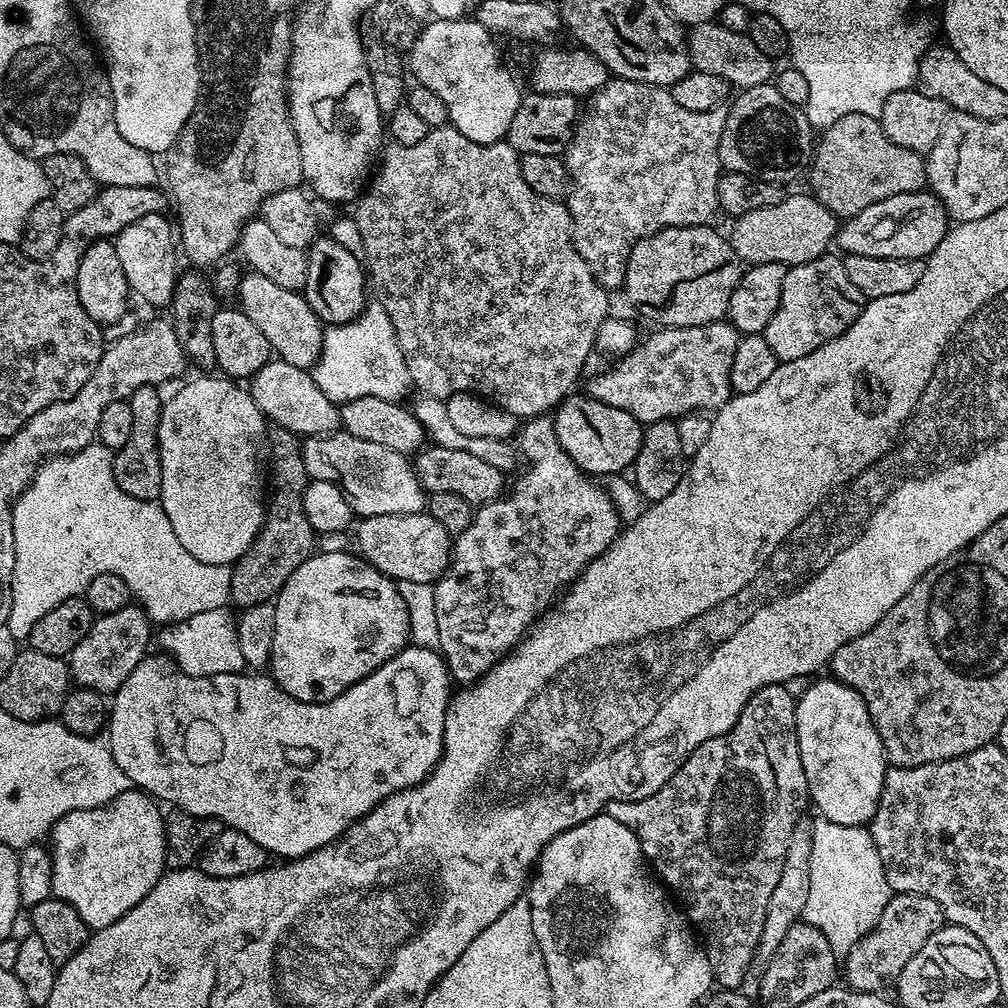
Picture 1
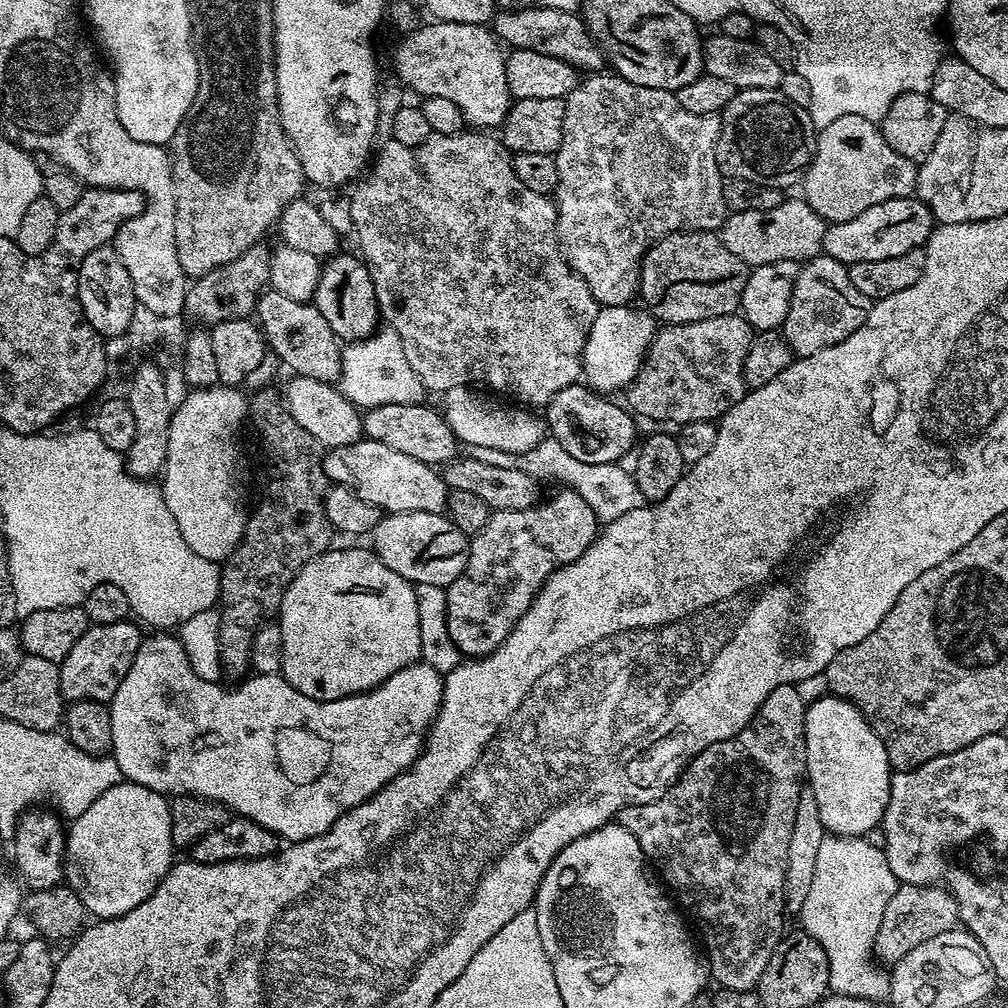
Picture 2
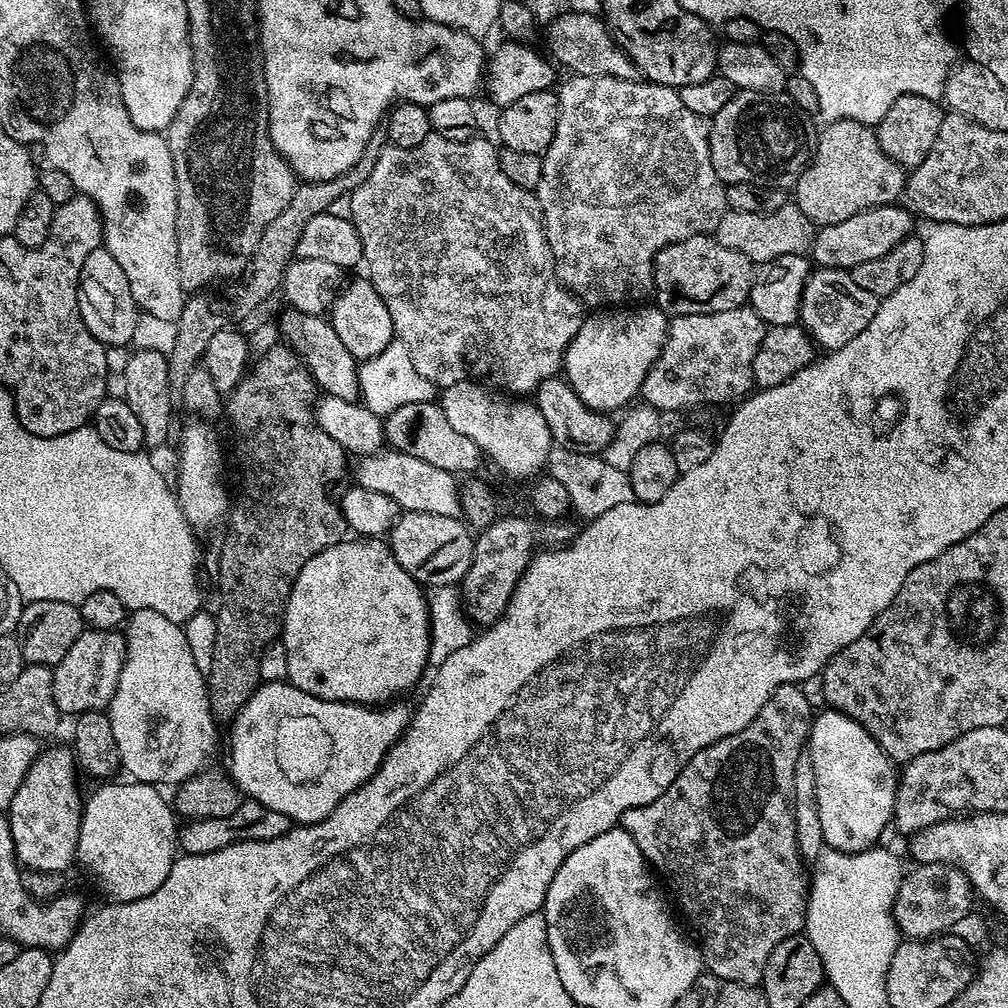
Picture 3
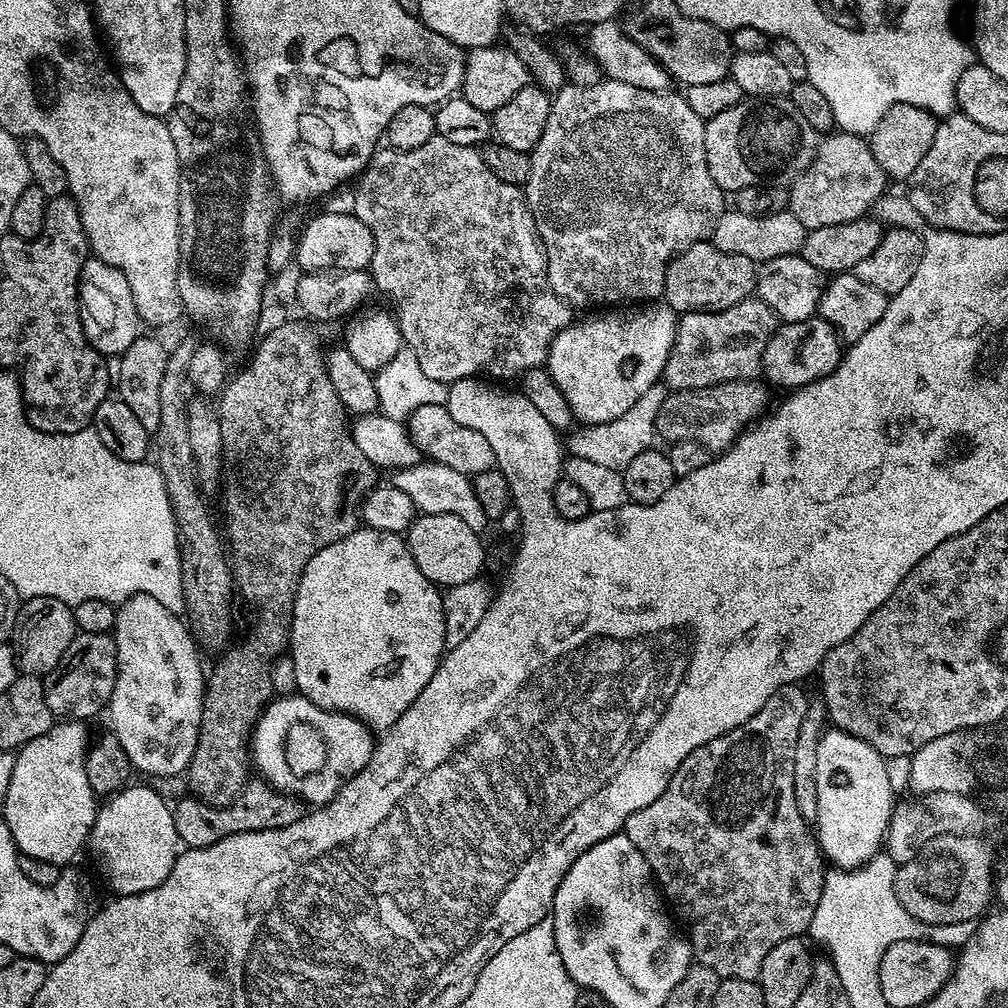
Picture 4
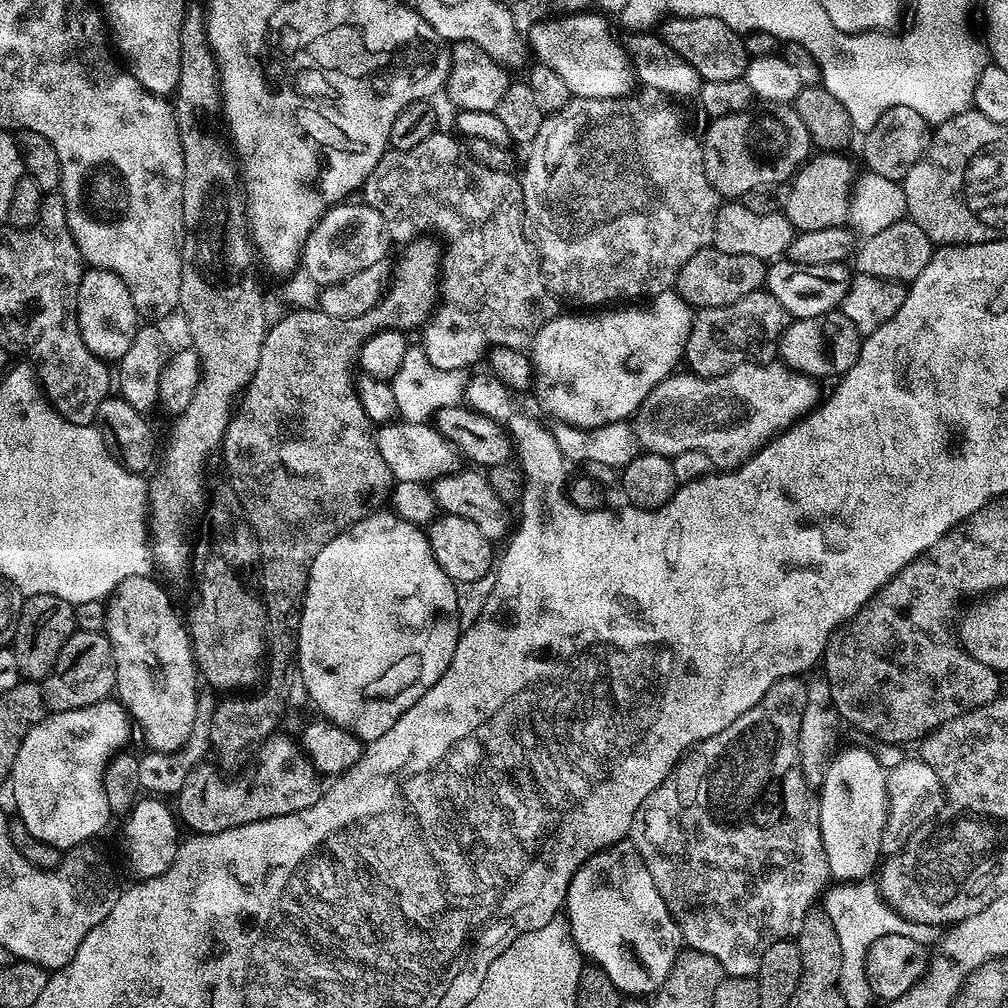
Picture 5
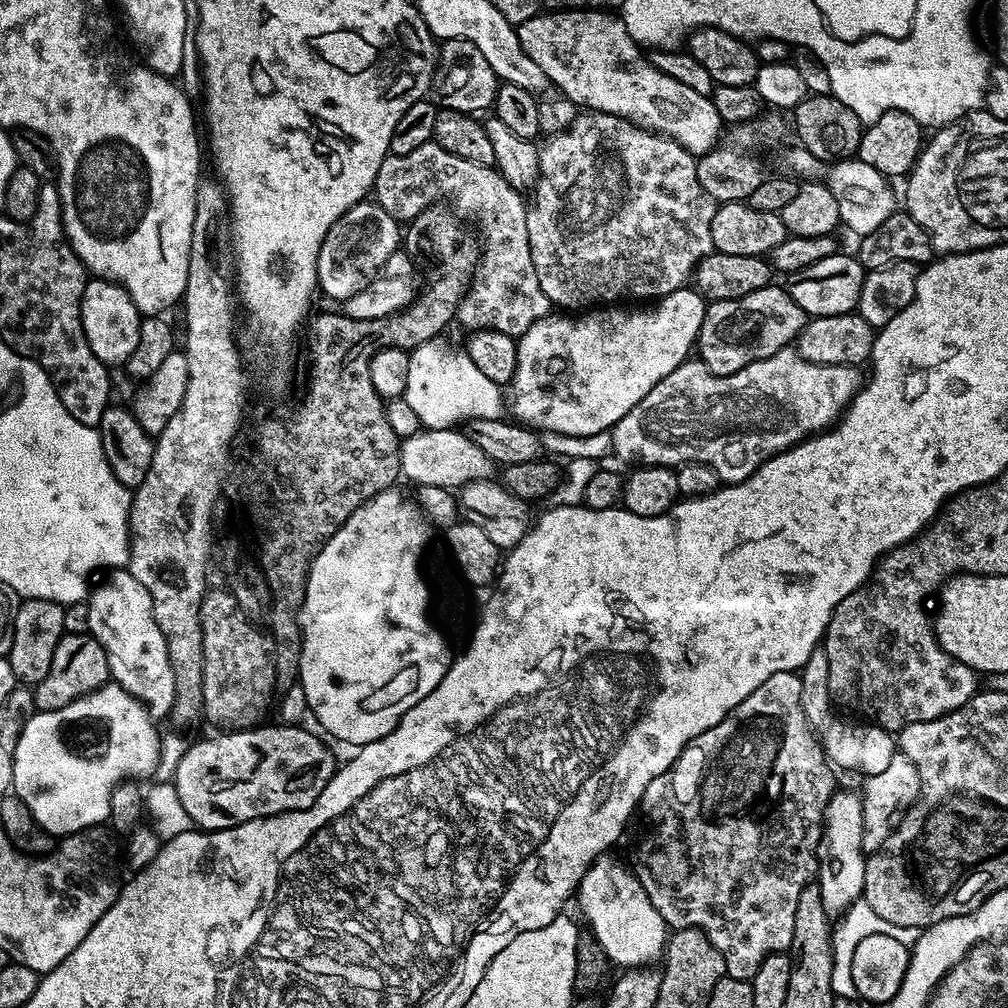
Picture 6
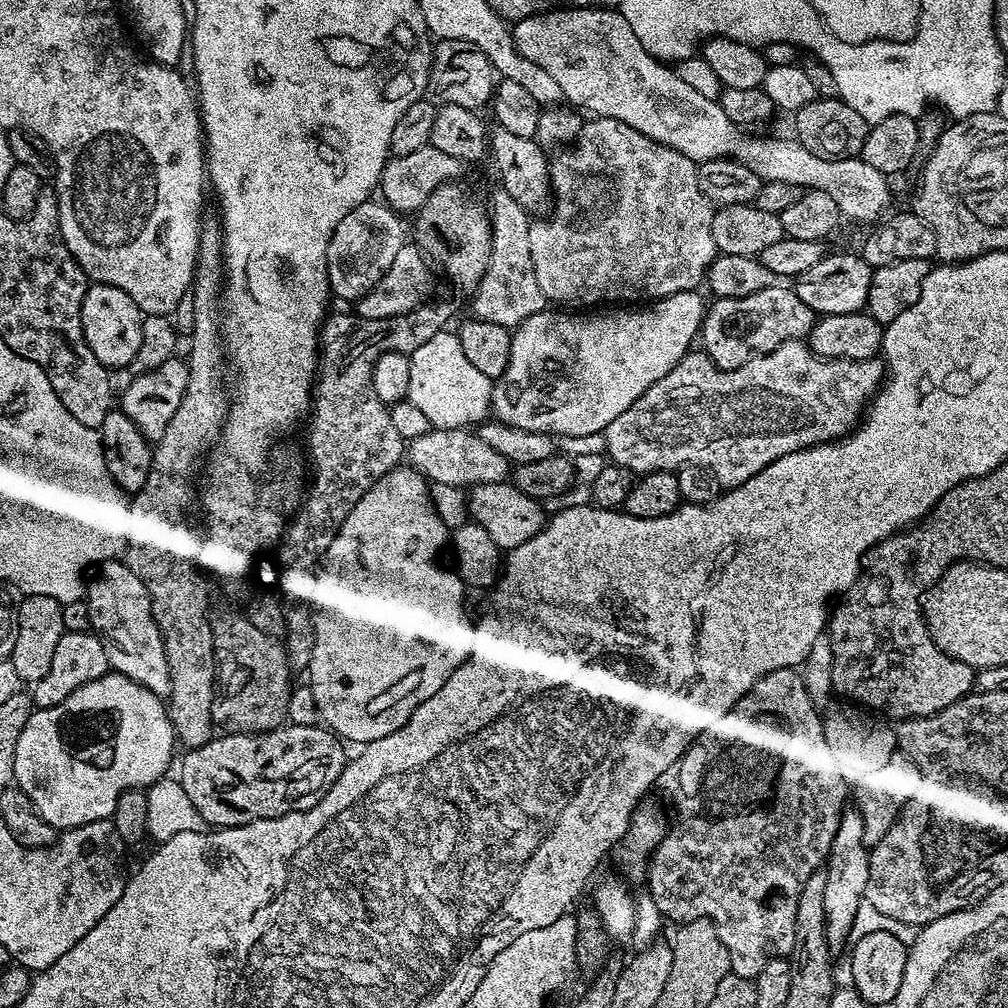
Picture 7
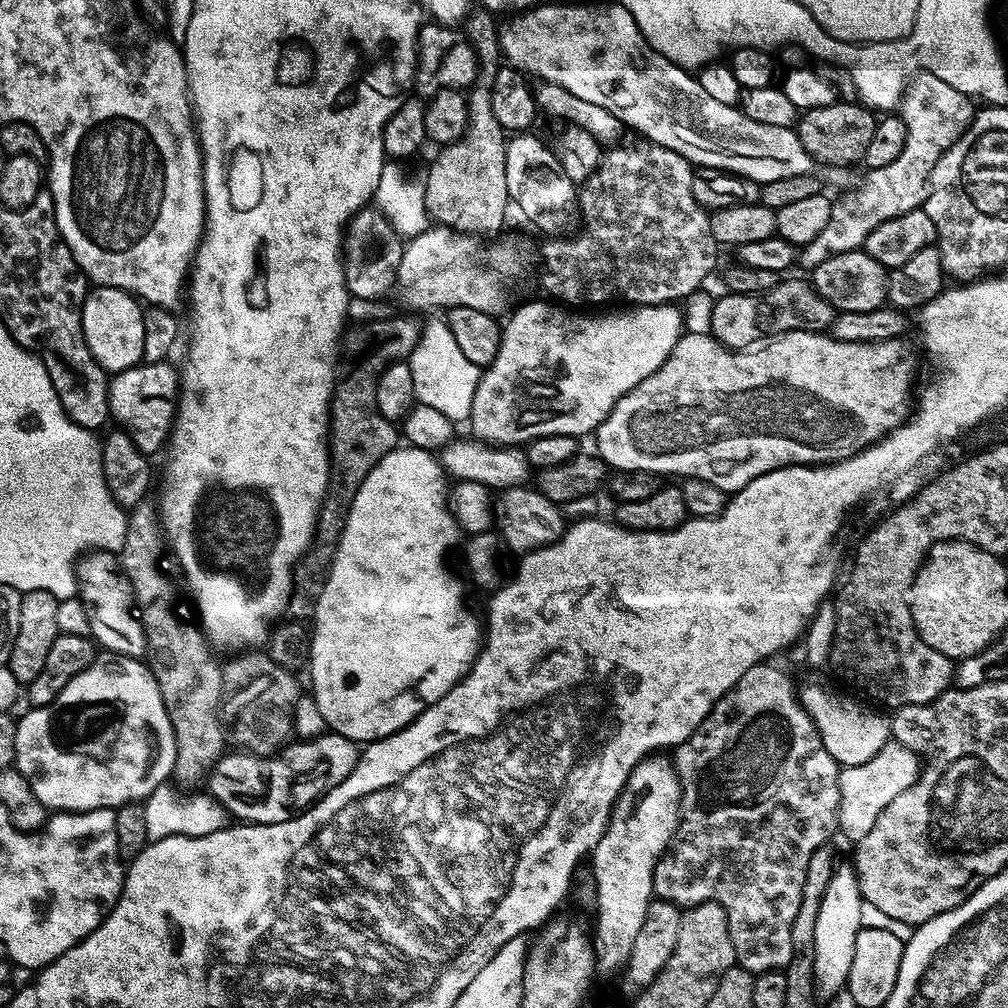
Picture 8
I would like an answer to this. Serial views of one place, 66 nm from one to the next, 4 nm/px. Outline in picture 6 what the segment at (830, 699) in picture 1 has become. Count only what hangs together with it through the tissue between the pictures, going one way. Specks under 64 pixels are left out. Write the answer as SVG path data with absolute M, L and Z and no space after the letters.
M833 791L832 800L828 803L828 811L824 818L823 839L826 841L826 852L828 848L828 860L821 863L818 873L818 883L822 894L822 906L830 914L840 914L852 907L864 895L864 879L866 878L866 851L864 852L864 828L866 832L866 804L860 801L856 792Z

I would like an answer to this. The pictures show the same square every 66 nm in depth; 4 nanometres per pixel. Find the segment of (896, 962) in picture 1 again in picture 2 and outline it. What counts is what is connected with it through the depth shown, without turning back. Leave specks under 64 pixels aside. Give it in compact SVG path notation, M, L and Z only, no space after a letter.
M900 884L886 904L879 932L875 936L873 953L886 964L893 964L905 957L915 946L951 932L959 925L959 908L947 889L930 890L921 885Z

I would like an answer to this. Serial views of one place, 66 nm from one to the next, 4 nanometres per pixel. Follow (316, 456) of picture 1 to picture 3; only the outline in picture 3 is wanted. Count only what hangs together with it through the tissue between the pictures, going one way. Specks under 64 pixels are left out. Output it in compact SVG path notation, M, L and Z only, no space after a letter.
M381 450L359 457L354 464L354 480L361 488L374 490L377 494L386 494L386 498L394 498L396 505L404 512L460 516L460 484L457 477L405 452Z

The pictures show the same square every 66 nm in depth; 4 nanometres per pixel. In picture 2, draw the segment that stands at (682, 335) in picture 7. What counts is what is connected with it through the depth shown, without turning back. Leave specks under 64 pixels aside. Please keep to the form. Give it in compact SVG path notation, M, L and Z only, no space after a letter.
M619 304L609 308L601 307L599 314L594 318L594 326L590 326L590 334L586 338L584 355L582 357L582 376L589 388L601 394L616 394L619 390L627 389L628 385L635 380L640 373L640 368L644 365L644 355L648 352L648 347L652 345L652 339L656 337L658 331L658 321L651 312L643 307L632 308L628 304Z

